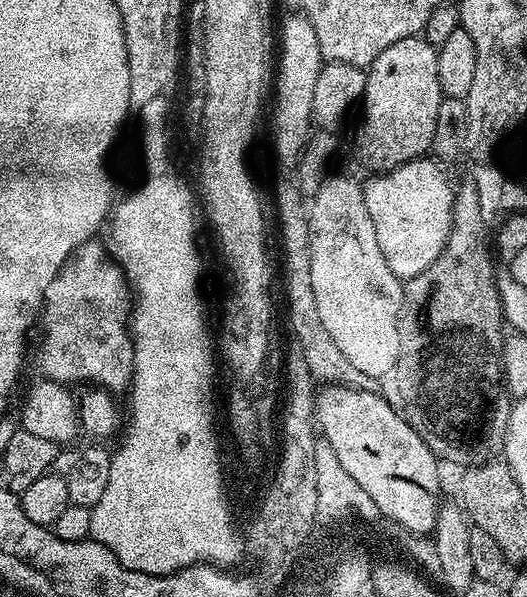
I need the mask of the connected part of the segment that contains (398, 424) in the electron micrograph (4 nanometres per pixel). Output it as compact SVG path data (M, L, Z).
M326 385L325 388L317 394L316 397L316 425L320 430L321 436L324 440L331 445L332 449L336 453L338 459L340 459L341 466L344 467L348 475L356 479L360 483L360 487L364 487L368 491L368 496L379 507L379 511L383 518L389 521L394 521L399 524L400 527L406 527L408 531L421 535L430 535L434 532L434 524L438 522L438 511L440 508L440 500L438 501L438 488L441 487L442 481L438 478L438 468L440 468L440 462L437 457L434 456L434 452L430 450L428 446L420 439L420 435L416 435L416 431L407 423L405 417L393 404L390 405L384 398L380 397L376 391L369 391L367 389L348 389L345 385Z

